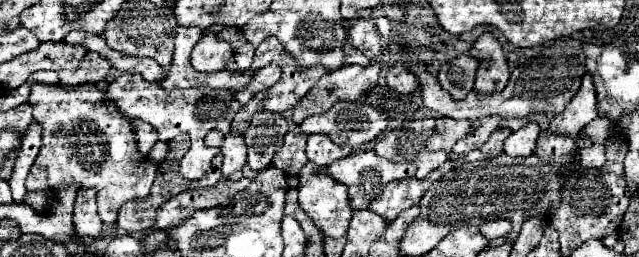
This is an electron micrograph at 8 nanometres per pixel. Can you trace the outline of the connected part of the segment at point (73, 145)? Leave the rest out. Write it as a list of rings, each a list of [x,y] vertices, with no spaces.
[[[33,84],[29,104],[33,106],[35,120],[43,126],[43,146],[27,176],[29,192],[65,190],[69,186],[77,190],[93,188],[105,226],[117,226],[119,208],[123,204],[149,198],[155,164],[139,154],[129,120],[105,106],[101,90],[93,84],[83,84],[73,90]]]

